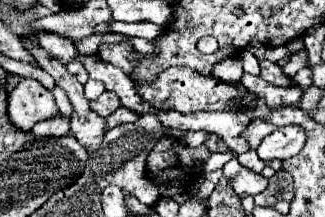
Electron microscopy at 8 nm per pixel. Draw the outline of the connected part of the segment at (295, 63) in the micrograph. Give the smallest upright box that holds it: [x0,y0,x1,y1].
[283,48,307,76]

